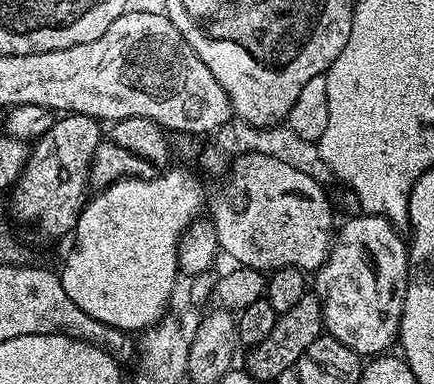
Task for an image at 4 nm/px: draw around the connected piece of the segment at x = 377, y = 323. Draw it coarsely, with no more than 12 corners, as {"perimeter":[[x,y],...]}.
{"perimeter":[[384,217],[339,226],[314,273],[327,336],[397,344],[409,246]]}

